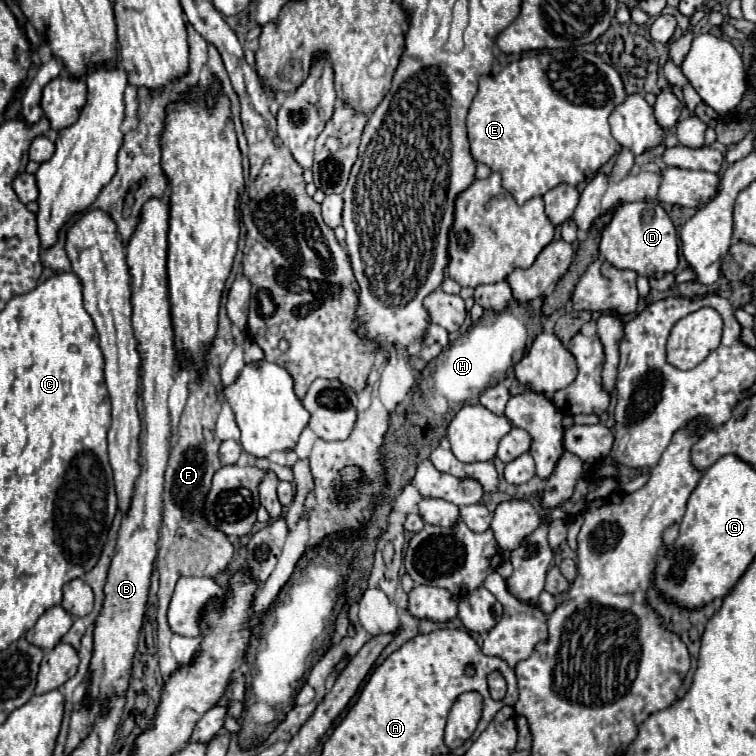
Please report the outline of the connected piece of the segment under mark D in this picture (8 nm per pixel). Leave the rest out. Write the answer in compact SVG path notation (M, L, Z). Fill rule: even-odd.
M656 201L616 203L612 219L602 231L600 255L618 269L632 269L644 277L662 277L666 271L674 271L678 265L676 229L668 213Z

